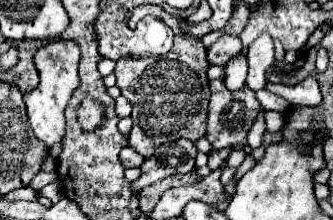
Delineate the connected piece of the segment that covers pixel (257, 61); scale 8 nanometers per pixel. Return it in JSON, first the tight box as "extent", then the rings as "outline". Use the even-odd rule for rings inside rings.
{"extent":[247,36,273,90],"outline":[[[259,36],[247,50],[249,76],[247,86],[251,90],[261,90],[265,86],[265,70],[273,64],[273,40],[269,36]]]}

